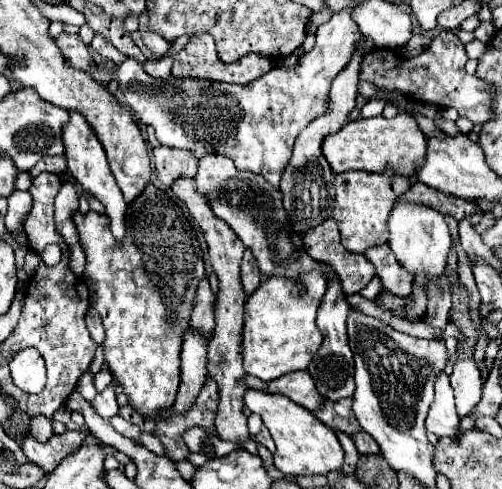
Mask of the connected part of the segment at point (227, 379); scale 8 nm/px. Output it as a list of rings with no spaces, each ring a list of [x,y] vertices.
[[[179,179],[171,185],[174,197],[183,201],[186,208],[193,219],[197,221],[197,225],[201,227],[205,241],[209,245],[209,259],[213,265],[213,271],[219,277],[219,295],[217,295],[217,303],[215,303],[215,333],[209,341],[209,349],[207,349],[207,371],[209,377],[215,379],[217,387],[219,387],[219,409],[217,409],[217,417],[215,417],[215,433],[219,439],[223,441],[233,441],[237,445],[243,445],[245,441],[251,439],[251,433],[247,429],[247,417],[243,415],[243,395],[245,395],[245,385],[241,383],[241,377],[245,375],[243,371],[243,357],[241,357],[241,333],[243,333],[243,305],[247,301],[247,295],[241,287],[241,277],[239,277],[239,265],[241,265],[241,257],[243,257],[243,243],[241,239],[231,231],[231,227],[227,227],[227,223],[223,223],[223,219],[219,219],[207,199],[203,199],[203,195],[199,195],[199,191],[195,191],[195,179]]]

